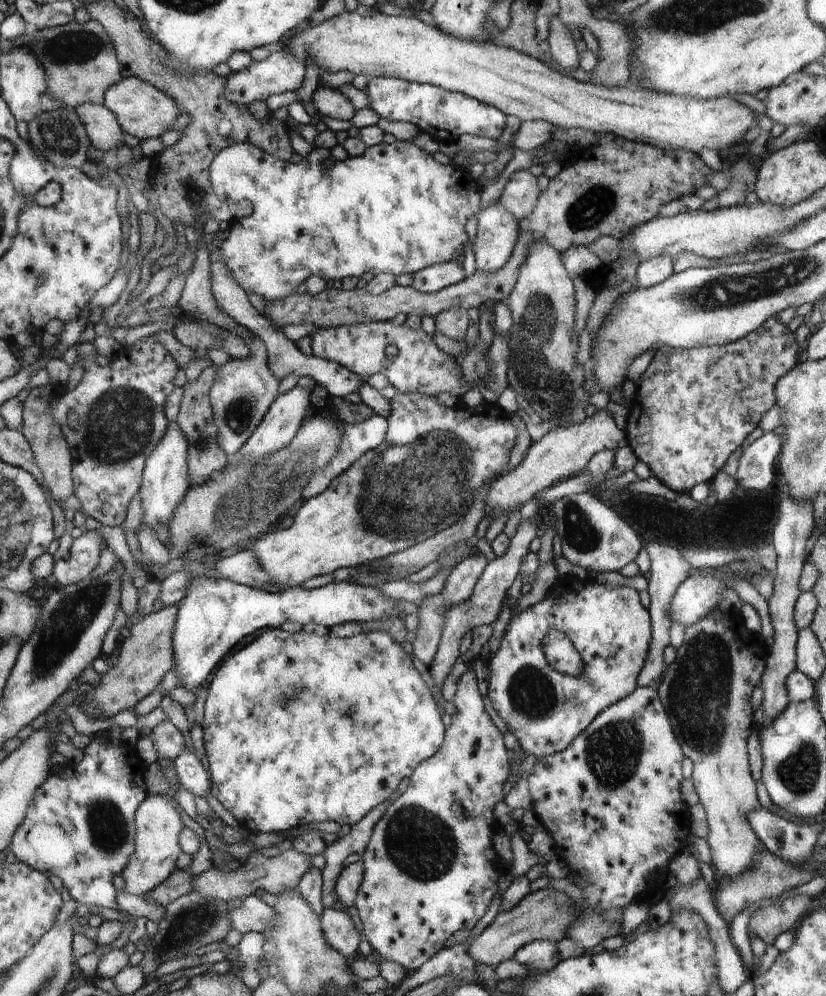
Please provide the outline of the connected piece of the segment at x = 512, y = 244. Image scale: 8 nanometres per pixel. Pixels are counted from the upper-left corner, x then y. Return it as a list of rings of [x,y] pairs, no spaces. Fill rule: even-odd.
[[[499,200],[482,209],[477,220],[476,271],[500,271],[518,247],[519,221]]]

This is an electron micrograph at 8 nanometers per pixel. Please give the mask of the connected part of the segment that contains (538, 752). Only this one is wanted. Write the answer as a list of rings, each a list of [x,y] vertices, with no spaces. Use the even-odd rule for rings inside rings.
[[[587,579],[581,593],[558,583],[542,601],[521,612],[516,610],[514,600],[507,600],[513,616],[505,628],[496,655],[486,663],[490,671],[487,695],[494,710],[506,723],[507,730],[518,737],[527,756],[547,757],[566,750],[611,704],[618,703],[636,690],[636,676],[642,674],[646,654],[649,654],[648,644],[651,644],[654,635],[651,616],[648,616],[648,610],[642,608],[639,596],[639,591],[630,590],[630,587],[606,590],[602,584]],[[552,628],[563,630],[578,647],[585,666],[580,676],[560,673],[544,658],[542,638]]]

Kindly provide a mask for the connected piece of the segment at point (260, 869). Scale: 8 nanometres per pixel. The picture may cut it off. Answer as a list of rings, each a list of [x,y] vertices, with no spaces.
[[[294,849],[285,850],[275,857],[265,857],[263,854],[254,852],[246,864],[242,864],[238,870],[230,872],[230,874],[218,872],[214,867],[200,873],[196,878],[193,878],[194,891],[198,891],[209,899],[220,899],[229,903],[233,898],[254,895],[256,890],[267,890],[278,895],[296,888],[304,874],[312,868],[310,860],[309,854],[299,853]]]

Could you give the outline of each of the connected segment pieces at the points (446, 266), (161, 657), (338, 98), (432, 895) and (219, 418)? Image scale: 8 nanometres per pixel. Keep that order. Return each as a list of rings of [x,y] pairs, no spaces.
[[[454,261],[423,268],[412,275],[411,286],[421,293],[435,293],[465,279],[463,265]]]
[[[178,605],[165,606],[156,609],[153,613],[143,616],[142,620],[128,627],[130,634],[125,638],[122,648],[116,658],[110,660],[110,669],[106,675],[102,675],[100,686],[91,686],[89,690],[79,700],[78,705],[84,702],[91,703],[87,715],[98,717],[100,713],[106,713],[109,717],[114,716],[120,711],[135,707],[140,701],[144,700],[158,686],[164,674],[175,668],[174,653],[174,630],[175,620],[178,618]]]
[[[319,85],[311,100],[315,106],[316,119],[329,116],[330,118],[351,121],[357,111],[342,94],[340,88]]]
[[[474,659],[467,661],[468,669],[463,673],[457,683],[457,691],[454,698],[456,713],[451,716],[452,723],[447,728],[446,740],[439,751],[432,755],[430,759],[423,760],[416,767],[407,790],[398,796],[394,802],[387,806],[387,810],[382,818],[375,824],[373,833],[365,848],[363,867],[364,871],[363,884],[358,890],[358,897],[354,900],[356,910],[362,920],[364,927],[363,938],[366,938],[373,948],[375,955],[379,955],[381,959],[393,960],[401,964],[408,972],[418,971],[427,960],[434,958],[434,954],[444,946],[444,942],[458,930],[472,930],[484,914],[491,906],[491,902],[498,892],[498,874],[496,874],[497,856],[492,848],[492,824],[494,824],[494,816],[492,810],[494,806],[504,798],[502,794],[502,786],[506,784],[506,778],[510,776],[510,766],[508,766],[508,752],[504,748],[502,742],[502,734],[498,732],[498,728],[492,724],[492,720],[488,718],[484,704],[482,704],[482,696],[478,694],[476,688],[476,675],[473,667]]]
[[[253,334],[244,340],[250,354],[243,358],[230,357],[226,363],[220,365],[215,383],[209,390],[215,425],[218,428],[219,445],[228,457],[234,456],[258,430],[271,404],[279,396],[278,385],[281,380],[267,363],[267,348],[261,338]]]

